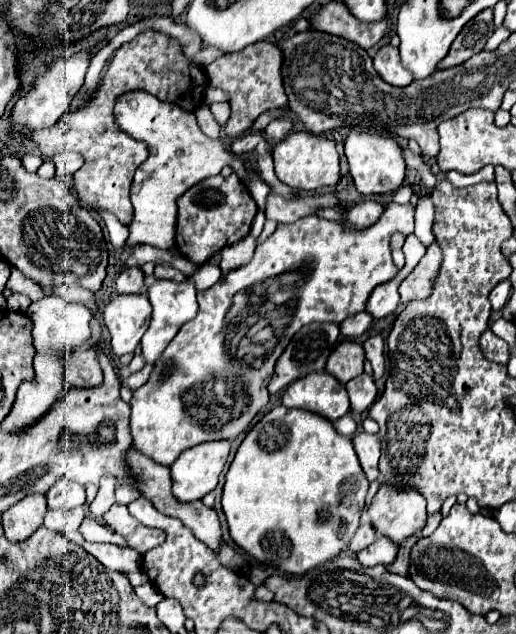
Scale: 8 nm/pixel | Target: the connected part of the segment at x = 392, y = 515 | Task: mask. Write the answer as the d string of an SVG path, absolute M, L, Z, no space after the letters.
M380 486L368 506L372 526L380 536L402 544L408 536L418 534L426 524L426 500L416 490L394 490Z

